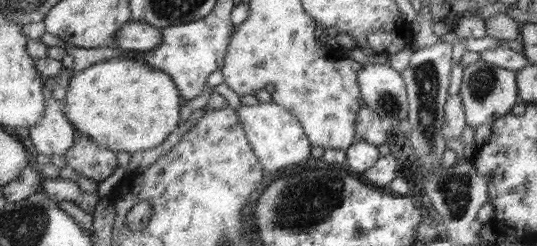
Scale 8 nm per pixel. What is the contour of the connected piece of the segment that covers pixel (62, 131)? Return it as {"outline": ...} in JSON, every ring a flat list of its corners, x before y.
{"outline":[[49,94,47,95,47,106,45,119,28,129,30,141,37,153,65,157,69,148,77,140,78,131,67,119,64,110,59,109,57,99]]}

